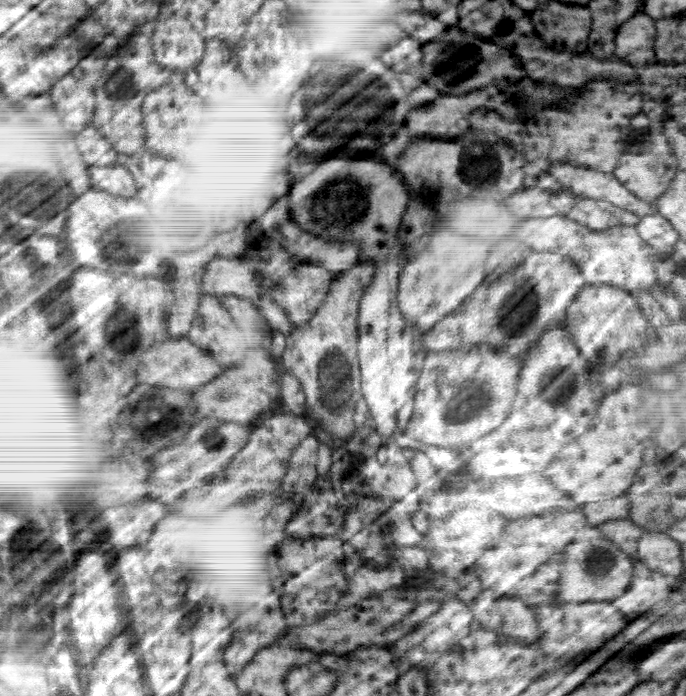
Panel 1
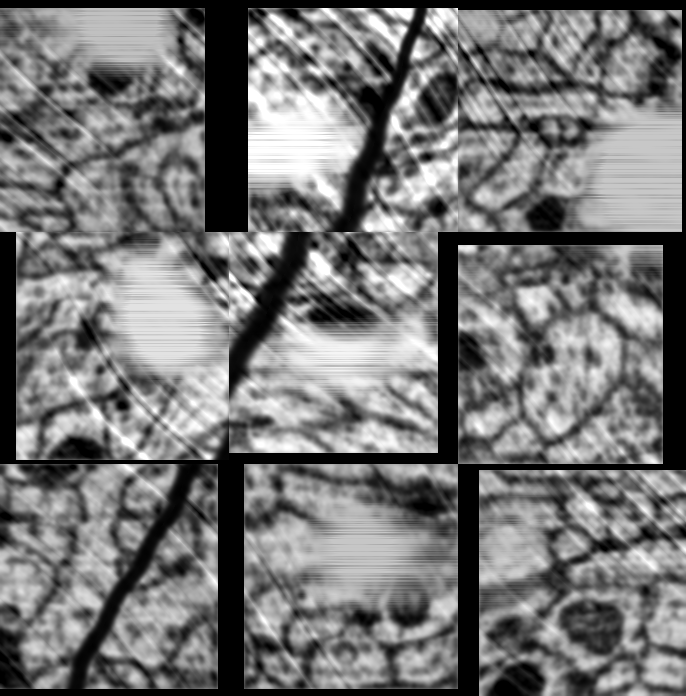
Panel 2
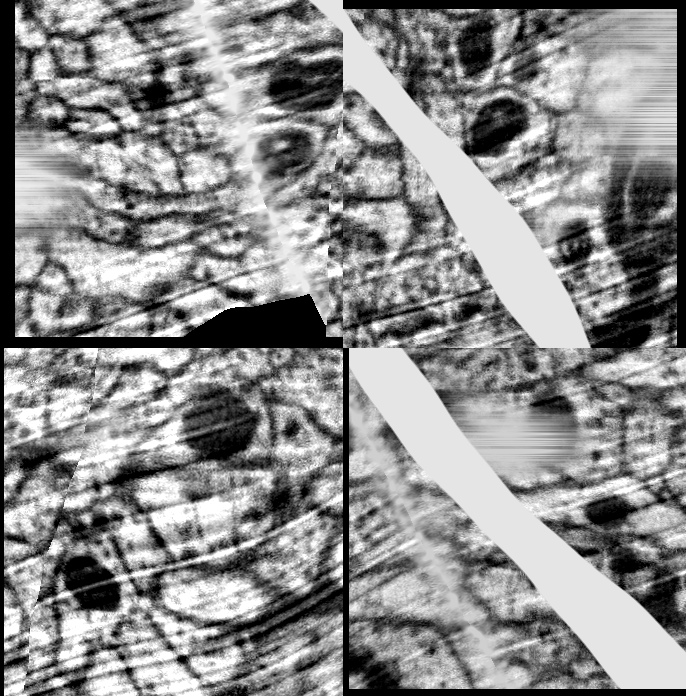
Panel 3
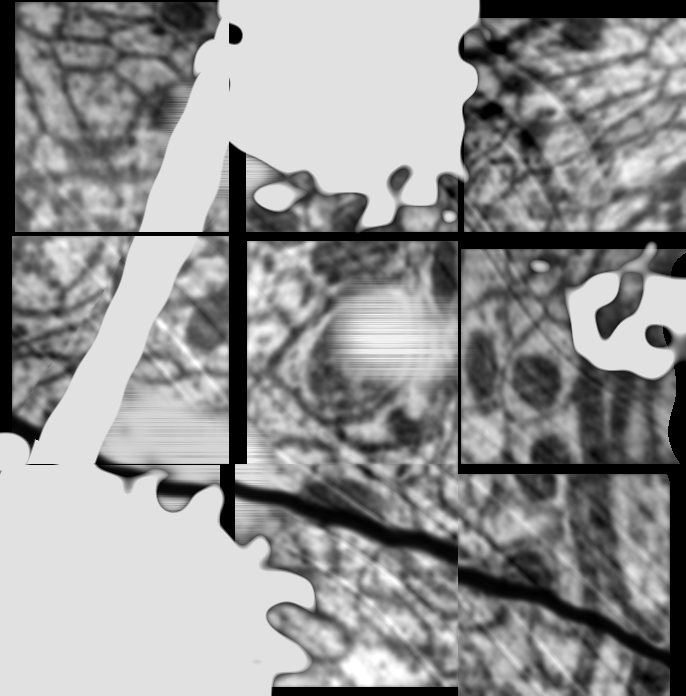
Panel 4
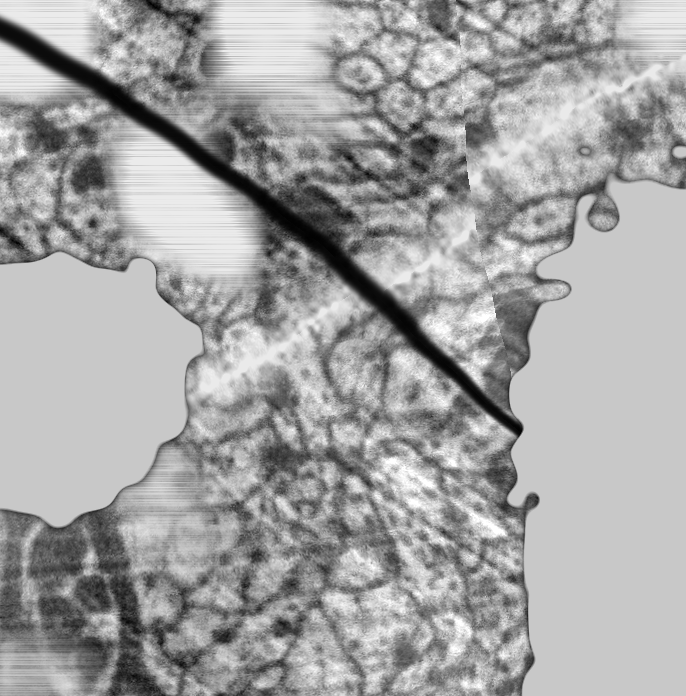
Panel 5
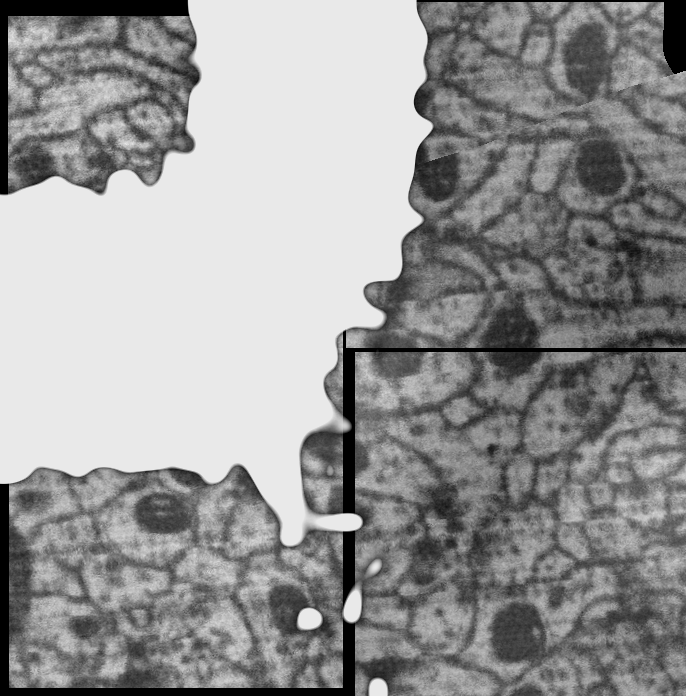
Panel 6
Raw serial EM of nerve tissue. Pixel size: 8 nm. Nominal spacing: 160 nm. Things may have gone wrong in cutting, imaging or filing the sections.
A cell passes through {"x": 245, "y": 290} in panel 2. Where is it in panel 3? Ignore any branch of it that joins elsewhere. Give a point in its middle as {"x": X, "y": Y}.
{"x": 107, "y": 681}

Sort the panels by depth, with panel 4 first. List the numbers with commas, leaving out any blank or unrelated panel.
4, 1, 5, 3, 6, 2

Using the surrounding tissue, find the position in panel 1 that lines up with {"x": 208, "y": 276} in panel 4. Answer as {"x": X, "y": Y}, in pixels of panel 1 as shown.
{"x": 490, "y": 125}

